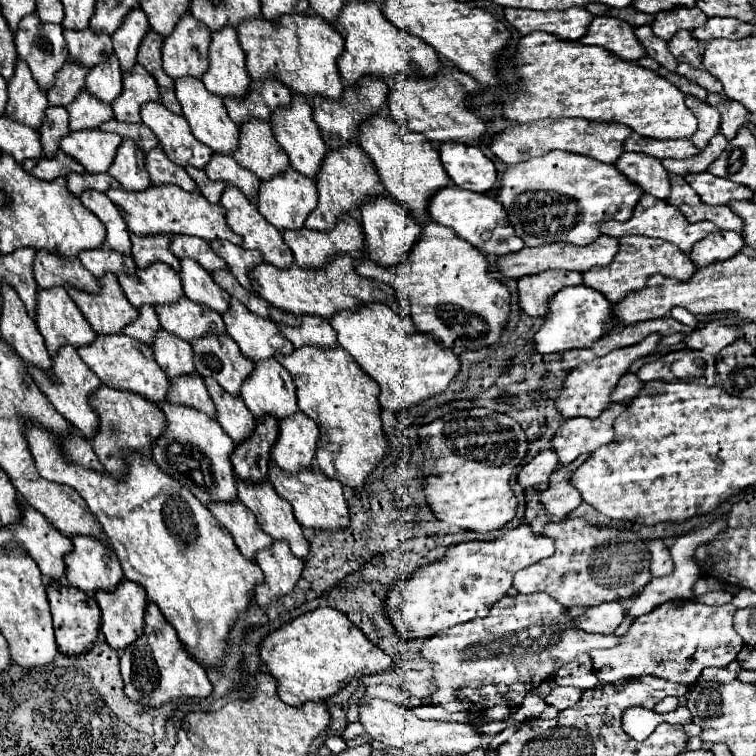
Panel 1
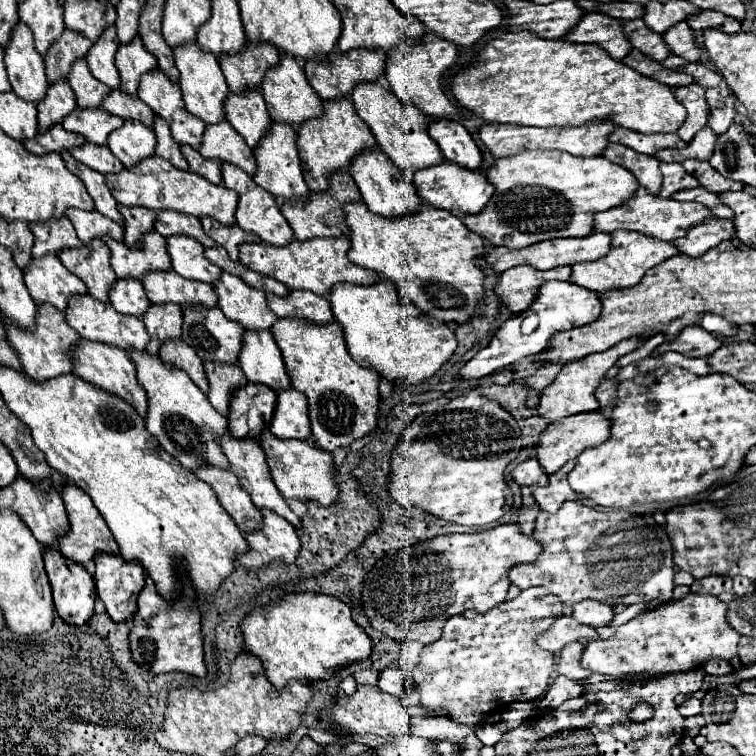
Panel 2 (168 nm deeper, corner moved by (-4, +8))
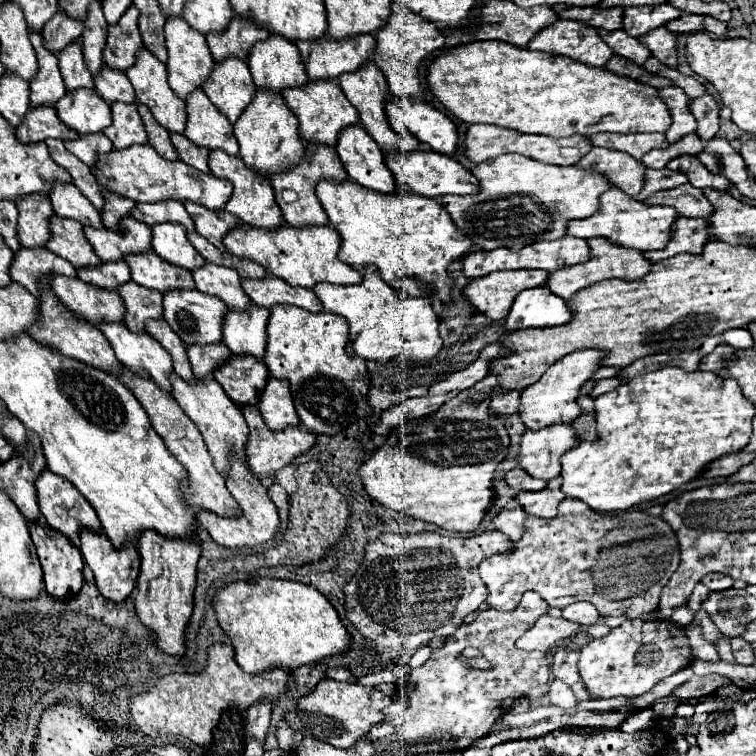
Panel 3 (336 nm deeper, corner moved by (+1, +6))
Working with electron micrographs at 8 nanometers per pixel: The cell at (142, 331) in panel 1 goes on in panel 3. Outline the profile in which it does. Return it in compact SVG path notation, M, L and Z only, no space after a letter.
M102 263L100 267L94 269L78 269L78 277L90 285L96 285L100 289L108 291L118 291L120 285L128 283L130 277L130 267L128 263Z

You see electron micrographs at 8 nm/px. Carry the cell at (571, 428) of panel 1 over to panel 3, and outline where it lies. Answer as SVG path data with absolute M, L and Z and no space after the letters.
M570 423L526 431L520 443L518 465L536 479L550 481L560 475L560 455L576 447L580 439Z

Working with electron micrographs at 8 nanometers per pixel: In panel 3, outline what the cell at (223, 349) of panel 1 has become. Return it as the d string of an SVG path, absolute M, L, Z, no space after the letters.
M172 291L164 295L164 319L184 345L214 345L222 341L222 325L226 319L226 305L220 299L210 299L200 291Z

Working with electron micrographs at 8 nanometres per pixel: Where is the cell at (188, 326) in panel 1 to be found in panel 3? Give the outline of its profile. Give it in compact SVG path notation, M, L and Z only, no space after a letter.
M148 251L146 255L130 255L126 263L130 265L132 281L136 281L142 287L156 289L160 293L176 289L196 289L190 271L158 259L154 251Z

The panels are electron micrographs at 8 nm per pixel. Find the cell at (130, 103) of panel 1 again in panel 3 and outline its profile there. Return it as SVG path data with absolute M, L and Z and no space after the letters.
M130 5L118 21L118 27L110 25L104 47L104 65L124 73L136 63L136 55L142 47L142 37L138 35L138 9Z

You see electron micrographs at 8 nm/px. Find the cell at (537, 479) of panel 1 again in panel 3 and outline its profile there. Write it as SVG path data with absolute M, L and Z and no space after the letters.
M516 467L512 471L508 471L504 475L506 483L514 489L514 491L540 491L542 487L546 487L546 481L538 481L532 475L528 475L524 469Z

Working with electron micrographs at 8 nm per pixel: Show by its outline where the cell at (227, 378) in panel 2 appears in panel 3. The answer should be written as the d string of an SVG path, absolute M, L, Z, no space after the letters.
M218 343L218 347L188 347L188 359L192 363L194 377L204 381L212 377L218 367L230 361L230 351L226 351L224 343Z

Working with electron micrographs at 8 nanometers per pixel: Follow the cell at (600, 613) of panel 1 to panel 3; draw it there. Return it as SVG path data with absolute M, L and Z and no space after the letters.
M578 601L578 603L572 603L568 605L564 611L562 611L562 617L568 619L568 621L576 621L580 625L596 625L598 619L600 619L600 613L598 609L592 605L592 603L586 603L586 601Z

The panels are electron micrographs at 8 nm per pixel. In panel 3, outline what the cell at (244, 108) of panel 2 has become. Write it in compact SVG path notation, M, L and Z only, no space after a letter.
M230 59L230 63L216 63L214 75L210 75L210 83L204 93L234 125L242 111L254 101L256 93L248 63L238 63L238 59Z

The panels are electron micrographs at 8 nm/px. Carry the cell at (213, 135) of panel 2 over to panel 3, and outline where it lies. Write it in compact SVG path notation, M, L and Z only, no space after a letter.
M194 91L186 99L188 123L186 137L204 149L222 149L228 155L238 155L238 139L234 137L232 123L220 115L220 111L210 103L204 91Z

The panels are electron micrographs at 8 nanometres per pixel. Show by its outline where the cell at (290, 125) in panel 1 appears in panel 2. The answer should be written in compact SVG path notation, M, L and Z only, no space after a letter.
M283 57L279 59L279 65L275 65L275 69L267 69L267 77L263 77L263 97L269 109L269 115L273 121L285 121L291 123L295 127L299 127L305 119L311 117L319 117L321 115L321 103L319 103L319 95L311 89L303 67L299 61L295 61L295 57Z

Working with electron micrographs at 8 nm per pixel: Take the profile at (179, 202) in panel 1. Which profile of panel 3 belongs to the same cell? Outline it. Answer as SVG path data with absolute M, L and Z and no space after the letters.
M132 145L120 151L114 149L112 155L104 155L102 159L98 159L96 167L92 167L92 173L104 189L120 197L132 199L136 203L158 203L174 199L174 201L194 201L198 205L204 205L206 209L220 211L232 195L232 185L228 181L218 179L210 173L194 171L194 167L182 163L180 159L166 161L150 145Z

